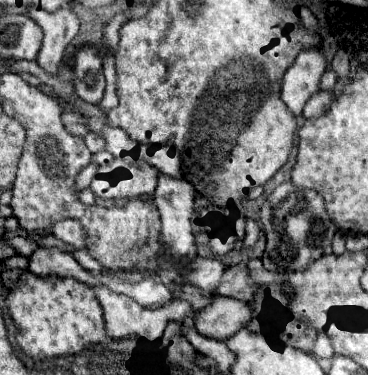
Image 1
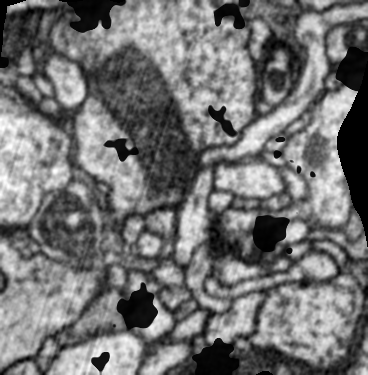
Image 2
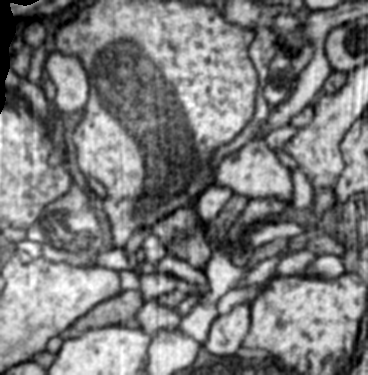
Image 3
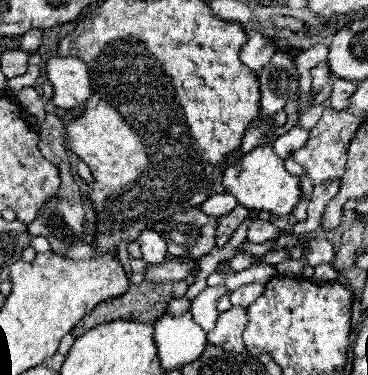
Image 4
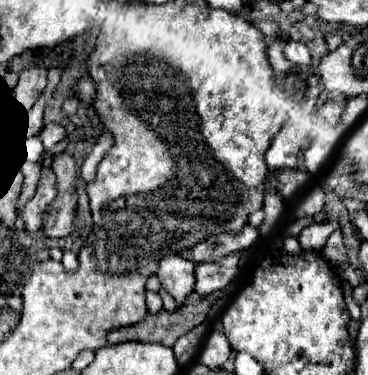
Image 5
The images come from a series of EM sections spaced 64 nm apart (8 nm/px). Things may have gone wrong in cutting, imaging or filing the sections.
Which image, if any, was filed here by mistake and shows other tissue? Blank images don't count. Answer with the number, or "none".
none

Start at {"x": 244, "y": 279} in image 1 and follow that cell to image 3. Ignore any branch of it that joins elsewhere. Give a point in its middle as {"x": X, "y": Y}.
{"x": 154, "y": 285}

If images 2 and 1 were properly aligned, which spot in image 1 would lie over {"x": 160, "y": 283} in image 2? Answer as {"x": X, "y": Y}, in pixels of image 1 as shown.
{"x": 207, "y": 283}

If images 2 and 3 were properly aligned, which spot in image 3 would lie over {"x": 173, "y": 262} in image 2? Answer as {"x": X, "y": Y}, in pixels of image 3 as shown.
{"x": 173, "y": 263}

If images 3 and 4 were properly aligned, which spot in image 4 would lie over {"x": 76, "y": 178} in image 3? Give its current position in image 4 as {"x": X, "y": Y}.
{"x": 72, "y": 168}

